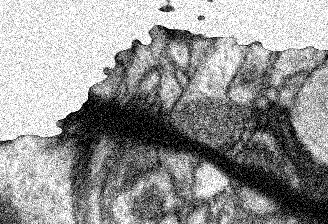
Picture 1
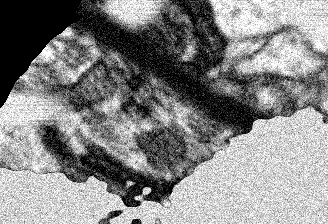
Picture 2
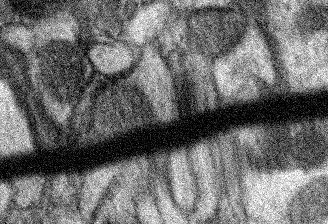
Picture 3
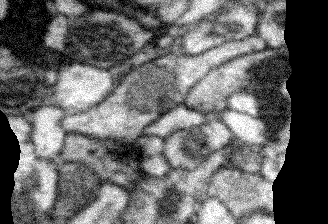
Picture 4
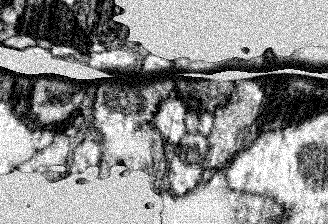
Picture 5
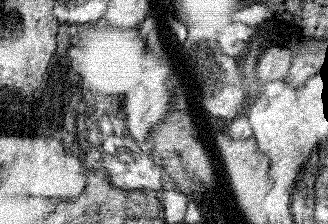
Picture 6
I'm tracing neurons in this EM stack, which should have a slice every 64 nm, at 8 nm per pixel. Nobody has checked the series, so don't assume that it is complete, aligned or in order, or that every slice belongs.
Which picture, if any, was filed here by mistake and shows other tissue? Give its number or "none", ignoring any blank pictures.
none

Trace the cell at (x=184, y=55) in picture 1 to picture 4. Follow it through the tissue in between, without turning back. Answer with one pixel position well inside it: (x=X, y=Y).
(x=249, y=104)

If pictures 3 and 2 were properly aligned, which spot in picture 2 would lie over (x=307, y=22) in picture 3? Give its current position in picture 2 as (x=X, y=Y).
(x=6, y=161)

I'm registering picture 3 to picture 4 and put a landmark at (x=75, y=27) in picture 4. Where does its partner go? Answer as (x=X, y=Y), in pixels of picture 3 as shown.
(x=49, y=47)

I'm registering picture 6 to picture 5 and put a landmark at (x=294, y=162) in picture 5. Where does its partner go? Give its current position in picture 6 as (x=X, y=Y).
(x=18, y=176)

